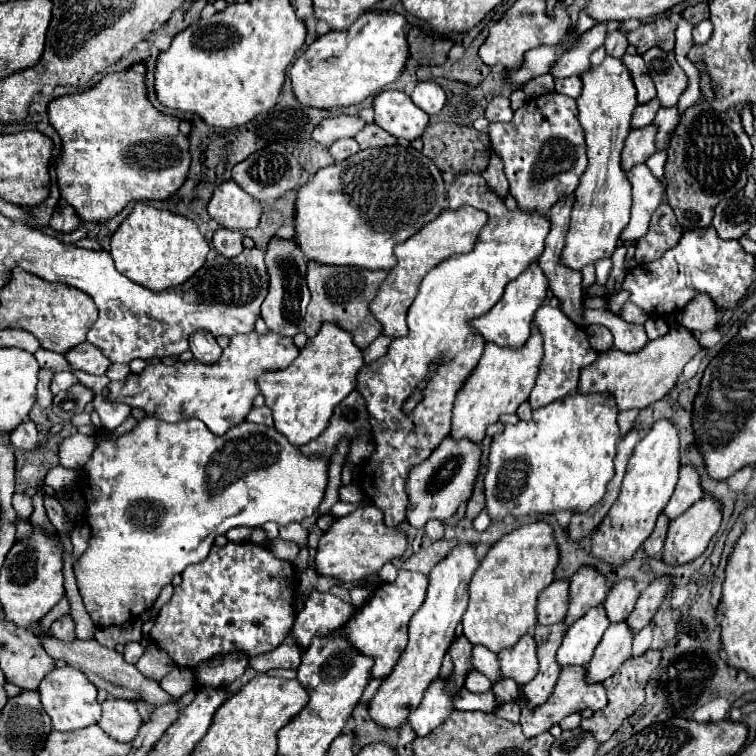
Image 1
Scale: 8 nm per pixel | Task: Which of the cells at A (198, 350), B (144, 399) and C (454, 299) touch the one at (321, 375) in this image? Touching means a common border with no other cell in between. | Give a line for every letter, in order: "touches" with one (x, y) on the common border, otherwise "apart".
A: apart
B: touches (274, 369)
C: touches (356, 376)

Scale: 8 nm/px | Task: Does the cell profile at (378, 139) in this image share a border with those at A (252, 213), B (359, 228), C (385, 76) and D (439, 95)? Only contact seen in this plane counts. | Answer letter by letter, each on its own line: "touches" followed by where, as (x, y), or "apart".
A: apart
B: touches (376, 147)
C: apart
D: apart

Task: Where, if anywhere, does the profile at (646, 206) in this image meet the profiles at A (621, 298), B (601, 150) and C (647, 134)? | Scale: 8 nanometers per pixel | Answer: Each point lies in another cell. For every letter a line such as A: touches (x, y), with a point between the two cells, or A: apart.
A: apart
B: touches (630, 205)
C: touches (635, 165)

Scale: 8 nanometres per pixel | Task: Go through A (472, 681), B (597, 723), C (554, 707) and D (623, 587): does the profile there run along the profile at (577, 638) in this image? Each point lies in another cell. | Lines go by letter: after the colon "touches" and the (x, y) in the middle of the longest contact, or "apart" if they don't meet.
A: apart
B: apart
C: touches (573, 666)
D: touches (606, 615)

